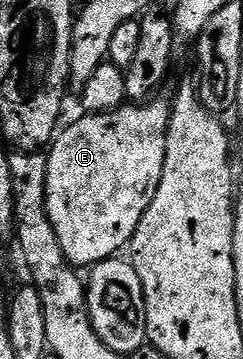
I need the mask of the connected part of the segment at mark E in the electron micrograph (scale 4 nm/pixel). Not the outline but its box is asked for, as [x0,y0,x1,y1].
[47,100,170,268]

